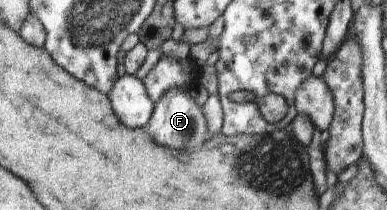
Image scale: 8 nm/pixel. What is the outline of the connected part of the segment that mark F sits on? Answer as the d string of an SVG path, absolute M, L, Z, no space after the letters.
M180 87L169 88L159 101L154 103L145 130L159 145L173 147L173 149L187 149L187 151L203 147L204 143L211 138L206 128L202 108L195 103L194 97L189 92L185 92L185 89Z

